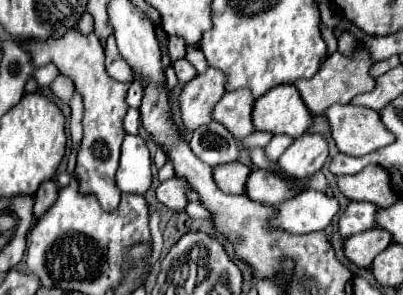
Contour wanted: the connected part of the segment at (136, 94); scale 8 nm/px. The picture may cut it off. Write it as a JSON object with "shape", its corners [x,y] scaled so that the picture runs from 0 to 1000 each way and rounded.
{"shape":[[[335,268],[313,322],[315,359],[325,366],[345,366],[350,359],[350,332],[355,332],[355,298],[345,271]]]}

